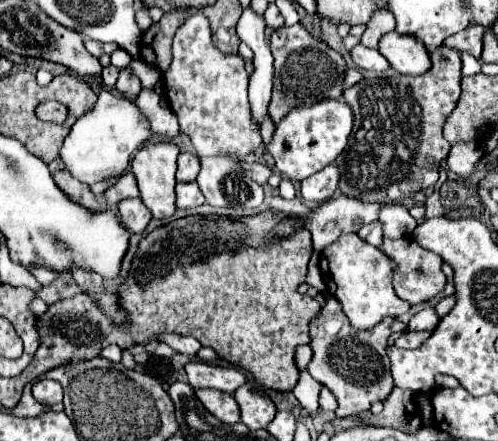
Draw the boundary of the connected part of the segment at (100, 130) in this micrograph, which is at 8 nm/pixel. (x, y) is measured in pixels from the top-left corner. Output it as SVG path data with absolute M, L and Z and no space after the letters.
M100 88L96 106L88 114L78 118L70 134L64 138L64 144L60 148L60 160L64 164L64 170L68 170L76 180L84 184L94 184L120 176L128 168L132 154L140 148L140 144L150 138L152 130L142 118L136 104L126 100L118 92Z

